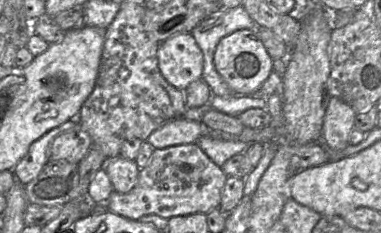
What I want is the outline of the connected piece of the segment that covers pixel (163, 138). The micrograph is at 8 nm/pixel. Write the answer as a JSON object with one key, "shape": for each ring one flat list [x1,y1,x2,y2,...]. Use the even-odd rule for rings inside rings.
{"shape":[[178,117,154,130,146,142,155,149,162,149,174,145,196,143,204,133,208,132,202,121,196,122]]}

